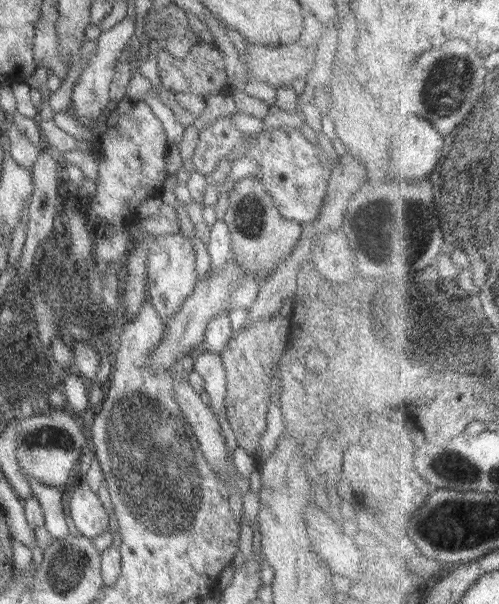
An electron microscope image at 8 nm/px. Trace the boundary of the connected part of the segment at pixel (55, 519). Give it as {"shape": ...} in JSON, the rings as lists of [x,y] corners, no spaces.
{"shape":[[[28,478],[28,483],[32,496],[39,503],[44,518],[43,527],[51,538],[64,539],[69,534],[69,528],[67,528],[65,514],[61,509],[61,495],[63,493],[59,492],[56,487],[38,483],[32,478]]]}

